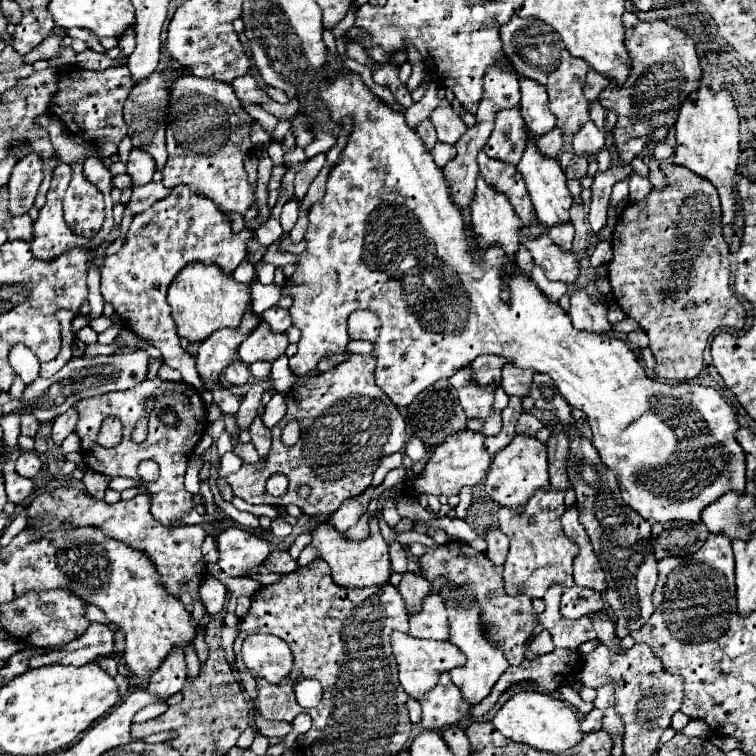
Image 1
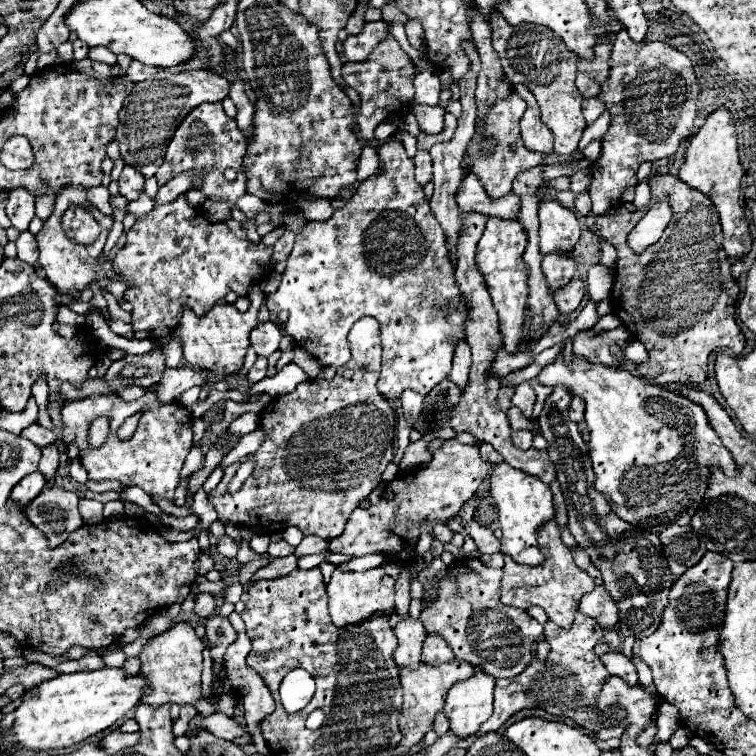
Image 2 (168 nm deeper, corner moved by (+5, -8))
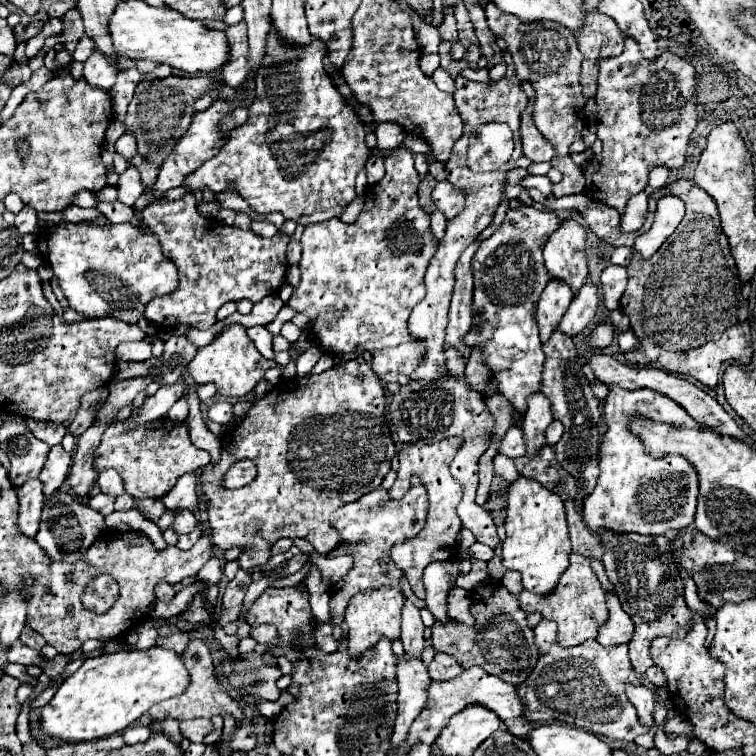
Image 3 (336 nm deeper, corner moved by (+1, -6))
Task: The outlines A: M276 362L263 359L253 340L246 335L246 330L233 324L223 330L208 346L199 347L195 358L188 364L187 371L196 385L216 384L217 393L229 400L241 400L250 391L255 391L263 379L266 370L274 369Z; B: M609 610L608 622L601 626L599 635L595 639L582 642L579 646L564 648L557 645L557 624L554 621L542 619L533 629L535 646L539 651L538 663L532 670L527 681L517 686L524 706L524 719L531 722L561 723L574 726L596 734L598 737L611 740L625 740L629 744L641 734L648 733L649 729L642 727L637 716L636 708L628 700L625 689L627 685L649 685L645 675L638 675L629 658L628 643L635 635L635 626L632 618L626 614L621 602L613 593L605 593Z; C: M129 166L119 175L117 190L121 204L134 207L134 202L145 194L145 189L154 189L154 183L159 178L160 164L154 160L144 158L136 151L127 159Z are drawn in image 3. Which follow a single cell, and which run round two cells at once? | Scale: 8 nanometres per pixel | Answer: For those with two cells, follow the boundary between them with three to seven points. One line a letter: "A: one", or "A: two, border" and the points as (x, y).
A: one
B: two, border (595, 638), (601, 645), (605, 646), (626, 645)
C: two, border (129, 165), (139, 174), (140, 183), (145, 188)

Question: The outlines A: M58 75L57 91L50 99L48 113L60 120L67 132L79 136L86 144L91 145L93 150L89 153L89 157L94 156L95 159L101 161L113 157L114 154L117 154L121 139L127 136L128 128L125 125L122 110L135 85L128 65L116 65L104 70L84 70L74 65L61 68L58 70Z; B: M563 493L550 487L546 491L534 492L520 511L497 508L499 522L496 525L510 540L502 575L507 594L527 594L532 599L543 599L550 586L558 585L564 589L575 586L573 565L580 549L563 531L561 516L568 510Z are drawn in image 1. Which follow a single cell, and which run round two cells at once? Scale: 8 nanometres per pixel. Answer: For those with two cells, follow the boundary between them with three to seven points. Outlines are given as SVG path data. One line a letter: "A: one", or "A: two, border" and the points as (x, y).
A: one
B: one

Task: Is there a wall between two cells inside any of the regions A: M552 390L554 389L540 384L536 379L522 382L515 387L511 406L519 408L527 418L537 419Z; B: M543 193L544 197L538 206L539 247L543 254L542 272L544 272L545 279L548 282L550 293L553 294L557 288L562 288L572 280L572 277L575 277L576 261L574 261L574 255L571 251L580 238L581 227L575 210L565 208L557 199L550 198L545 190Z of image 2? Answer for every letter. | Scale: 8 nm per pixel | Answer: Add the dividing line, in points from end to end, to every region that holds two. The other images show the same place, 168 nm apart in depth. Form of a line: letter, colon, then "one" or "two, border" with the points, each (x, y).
A: two, border (530, 381), (529, 383), (535, 394), (535, 401), (531, 409), (532, 416)
B: two, border (570, 253), (553, 251), (543, 255)

